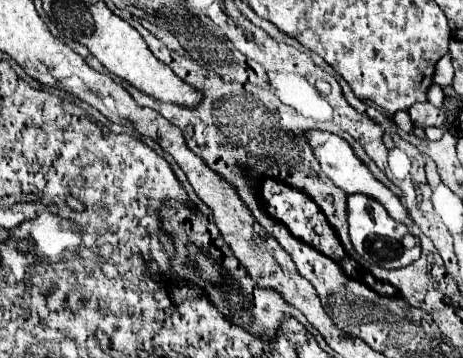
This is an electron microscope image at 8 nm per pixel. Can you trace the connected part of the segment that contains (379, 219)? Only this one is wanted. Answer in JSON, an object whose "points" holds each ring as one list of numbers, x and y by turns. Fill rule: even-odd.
{"points":[[359,194,347,196,347,222,349,222,349,238,355,252,371,264,379,264,383,268,403,268,409,266,413,260,417,260,421,254,421,246,417,240,413,246,403,244,403,238,409,234,407,228,401,222,393,220,387,214,387,210,379,206,379,202,375,202,373,198,363,198]]}

